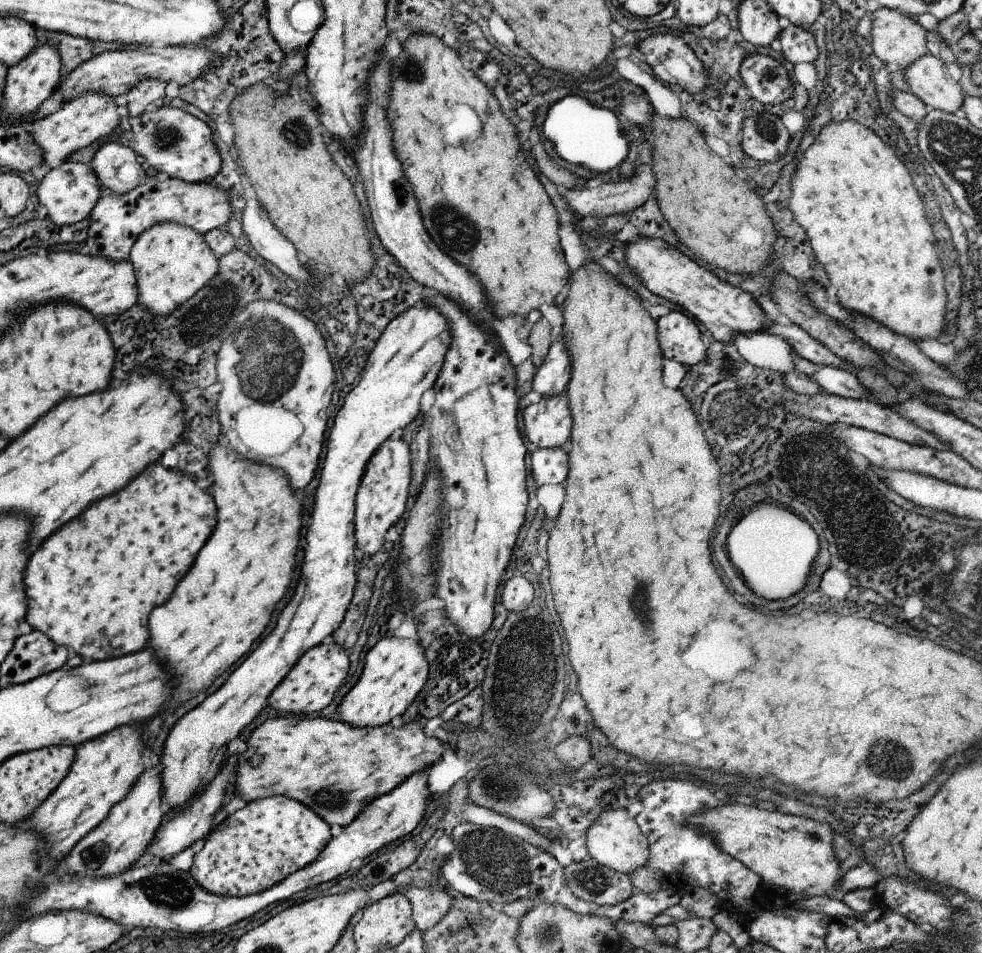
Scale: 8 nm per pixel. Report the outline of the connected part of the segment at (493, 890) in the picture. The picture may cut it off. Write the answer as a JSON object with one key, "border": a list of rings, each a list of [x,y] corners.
{"border":[[[471,822],[459,824],[453,828],[453,846],[455,850],[449,852],[447,862],[441,866],[443,882],[449,884],[459,896],[473,898],[481,904],[491,906],[505,906],[513,904],[517,900],[539,900],[539,902],[561,902],[563,906],[571,908],[573,912],[585,916],[605,916],[611,922],[629,922],[629,924],[643,924],[651,926],[651,920],[659,916],[665,908],[675,906],[683,900],[683,888],[677,888],[675,884],[671,888],[659,890],[655,894],[637,894],[629,900],[615,904],[615,906],[597,906],[591,902],[585,902],[567,886],[565,870],[555,862],[555,858],[527,842],[523,842],[517,836],[505,834],[497,828],[485,828],[475,826]]]}

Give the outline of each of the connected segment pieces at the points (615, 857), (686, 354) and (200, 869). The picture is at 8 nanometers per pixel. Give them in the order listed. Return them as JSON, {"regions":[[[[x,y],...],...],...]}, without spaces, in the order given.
{"regions":[[[[615,810],[615,812],[603,812],[593,826],[587,828],[587,850],[589,858],[597,860],[599,864],[617,870],[621,874],[631,874],[647,866],[649,862],[649,840],[639,828],[639,824],[631,818],[627,818],[627,810]]],[[[669,312],[657,320],[657,340],[665,358],[675,358],[683,366],[697,364],[705,354],[699,330],[693,320],[681,312]]],[[[273,796],[265,800],[251,802],[237,810],[233,816],[225,818],[217,828],[211,828],[207,834],[203,848],[193,856],[193,866],[189,874],[197,880],[199,886],[205,888],[205,892],[215,896],[229,896],[229,898],[245,898],[253,894],[261,894],[277,884],[281,884],[285,878],[293,876],[295,872],[307,868],[313,864],[321,852],[327,848],[329,840],[329,826],[325,826],[325,820],[317,816],[309,806],[285,798],[285,796]]]]}

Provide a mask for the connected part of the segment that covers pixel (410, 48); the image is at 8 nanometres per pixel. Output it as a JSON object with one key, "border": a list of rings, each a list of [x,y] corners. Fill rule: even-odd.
{"border":[[[427,32],[411,34],[409,40],[403,40],[401,54],[389,60],[389,72],[393,82],[389,84],[391,94],[385,116],[389,116],[393,132],[393,150],[397,160],[401,160],[401,168],[405,168],[407,182],[417,192],[417,204],[421,204],[421,216],[425,216],[431,240],[437,240],[437,248],[445,248],[453,260],[463,266],[469,264],[477,272],[485,292],[497,304],[497,312],[493,310],[497,320],[527,316],[541,304],[553,306],[555,296],[569,280],[569,268],[557,240],[557,214],[537,176],[527,166],[515,128],[501,114],[493,94],[471,70],[463,68],[455,50],[439,36]]]}

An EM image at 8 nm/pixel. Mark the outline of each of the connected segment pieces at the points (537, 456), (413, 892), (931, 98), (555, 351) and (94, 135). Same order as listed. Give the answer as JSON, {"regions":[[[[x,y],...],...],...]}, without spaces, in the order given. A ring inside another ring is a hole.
{"regions":[[[[559,448],[555,450],[531,450],[531,478],[537,484],[555,484],[555,482],[563,482],[565,480],[565,472],[567,472],[567,456],[565,452],[561,452]]],[[[405,888],[405,894],[413,906],[413,922],[417,932],[425,934],[429,928],[435,928],[453,908],[453,898],[445,892],[437,890],[421,890],[421,888]]],[[[929,52],[919,60],[913,60],[913,64],[905,68],[903,78],[909,92],[921,98],[929,110],[953,114],[963,104],[965,92],[949,76],[945,64]]],[[[555,334],[553,344],[549,348],[549,354],[545,356],[543,364],[539,366],[537,374],[533,376],[531,388],[541,394],[541,398],[549,398],[549,396],[557,396],[563,392],[565,384],[569,382],[569,358],[565,354],[565,346],[559,334]],[[559,338],[559,340],[555,340]]],[[[83,94],[71,102],[61,104],[61,108],[55,114],[49,114],[37,122],[33,122],[33,142],[41,148],[43,156],[43,166],[47,168],[59,168],[71,154],[79,152],[81,148],[89,148],[91,142],[105,138],[111,134],[117,124],[119,116],[115,112],[115,102],[113,98],[101,96],[101,94]]]]}

